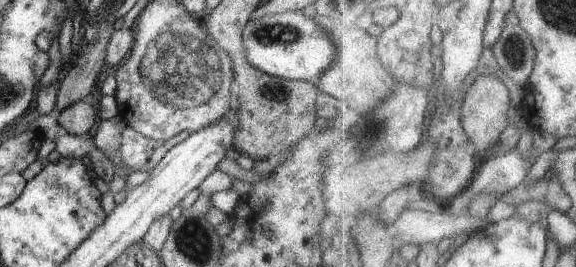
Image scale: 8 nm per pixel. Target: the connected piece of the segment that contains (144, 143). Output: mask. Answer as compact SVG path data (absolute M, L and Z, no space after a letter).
M127 125L121 137L121 160L129 172L146 170L150 172L156 164L171 150L192 132L182 130L177 136L169 140L158 141L147 138L144 134L137 132L133 127Z

